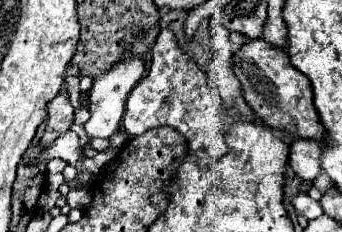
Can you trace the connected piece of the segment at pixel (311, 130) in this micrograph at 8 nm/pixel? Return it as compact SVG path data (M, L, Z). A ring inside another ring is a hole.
M262 38L248 40L232 56L232 70L242 84L242 94L248 106L266 126L284 130L290 136L298 132L300 138L314 138L318 142L324 140L324 128L312 104L310 80L290 64L284 48L272 48L272 44L264 44Z

